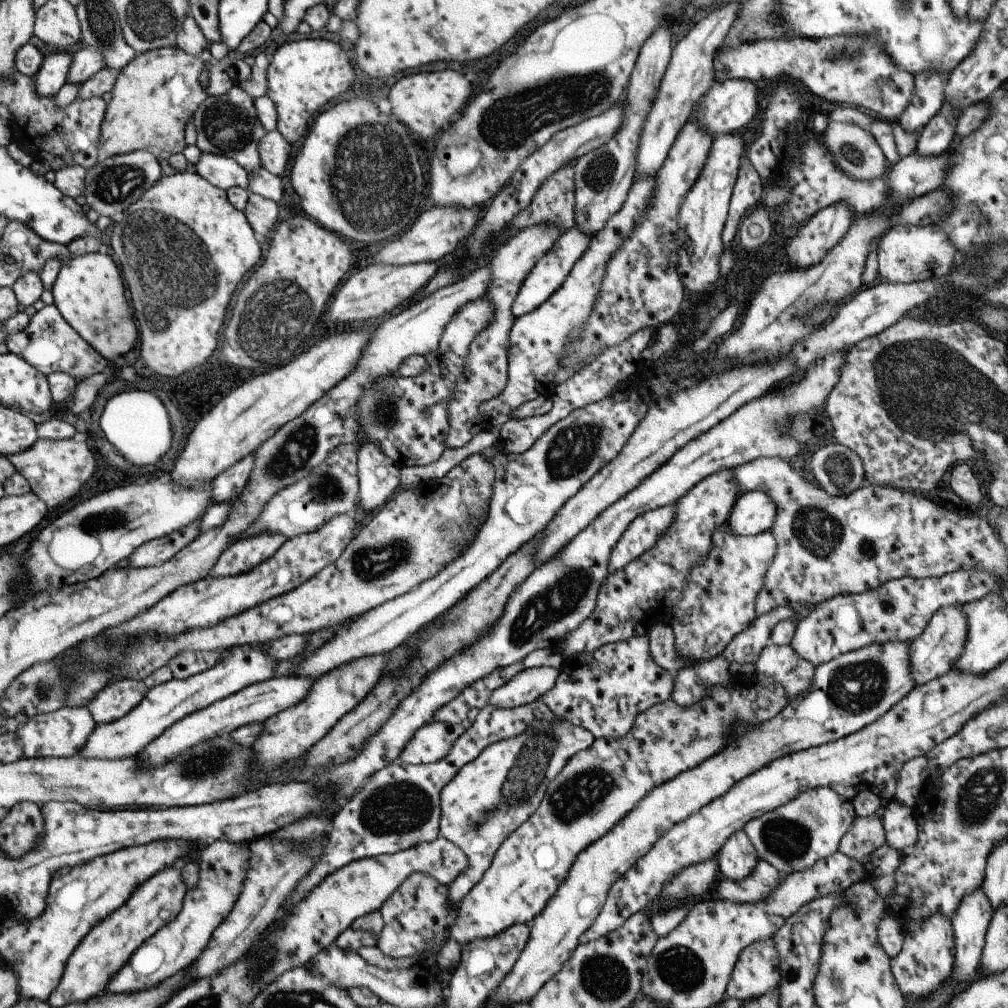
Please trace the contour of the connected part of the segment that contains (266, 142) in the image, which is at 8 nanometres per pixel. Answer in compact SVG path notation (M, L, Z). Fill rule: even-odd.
M277 132L265 133L258 142L258 155L262 168L281 178L287 170L291 145Z

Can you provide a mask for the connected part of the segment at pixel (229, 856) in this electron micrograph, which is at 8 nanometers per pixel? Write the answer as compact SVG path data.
M216 840L208 844L199 854L197 883L186 887L177 916L137 947L129 962L110 978L103 993L137 992L139 986L145 990L190 965L201 954L215 928L234 907L250 864L249 854L245 843L231 844L229 841Z

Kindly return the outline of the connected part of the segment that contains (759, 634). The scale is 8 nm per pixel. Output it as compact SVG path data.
M776 606L757 615L752 623L722 650L719 655L729 662L753 662L758 660L761 649L770 644L771 629L777 622L796 619L796 614L788 606Z

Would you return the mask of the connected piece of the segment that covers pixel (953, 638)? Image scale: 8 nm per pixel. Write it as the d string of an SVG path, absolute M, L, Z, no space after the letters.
M944 606L936 610L921 634L909 643L910 655L908 659L914 686L928 683L951 669L961 656L966 640L967 621L961 606Z

